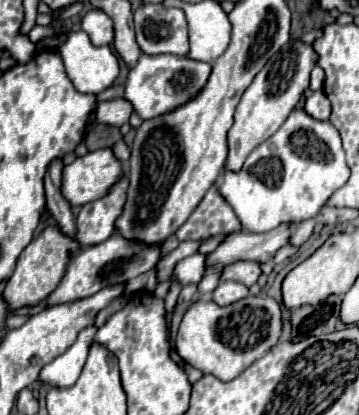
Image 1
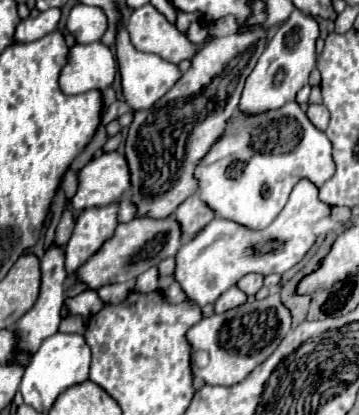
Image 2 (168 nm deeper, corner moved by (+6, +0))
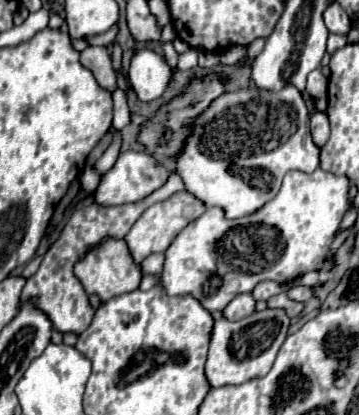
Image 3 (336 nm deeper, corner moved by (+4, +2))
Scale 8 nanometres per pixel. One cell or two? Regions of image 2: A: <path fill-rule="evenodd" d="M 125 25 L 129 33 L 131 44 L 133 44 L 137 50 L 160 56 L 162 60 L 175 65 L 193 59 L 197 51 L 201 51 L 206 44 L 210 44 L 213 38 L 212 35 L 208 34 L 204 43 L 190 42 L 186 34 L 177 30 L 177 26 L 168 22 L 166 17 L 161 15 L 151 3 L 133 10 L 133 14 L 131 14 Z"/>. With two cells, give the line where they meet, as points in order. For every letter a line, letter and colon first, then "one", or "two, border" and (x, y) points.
A: one

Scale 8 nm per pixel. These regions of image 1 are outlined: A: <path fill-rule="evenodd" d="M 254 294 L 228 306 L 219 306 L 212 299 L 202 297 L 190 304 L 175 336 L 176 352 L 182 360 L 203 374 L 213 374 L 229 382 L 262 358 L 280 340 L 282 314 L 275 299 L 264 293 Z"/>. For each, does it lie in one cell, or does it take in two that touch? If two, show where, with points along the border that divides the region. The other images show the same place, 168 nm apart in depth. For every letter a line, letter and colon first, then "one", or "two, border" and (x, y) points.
A: one

